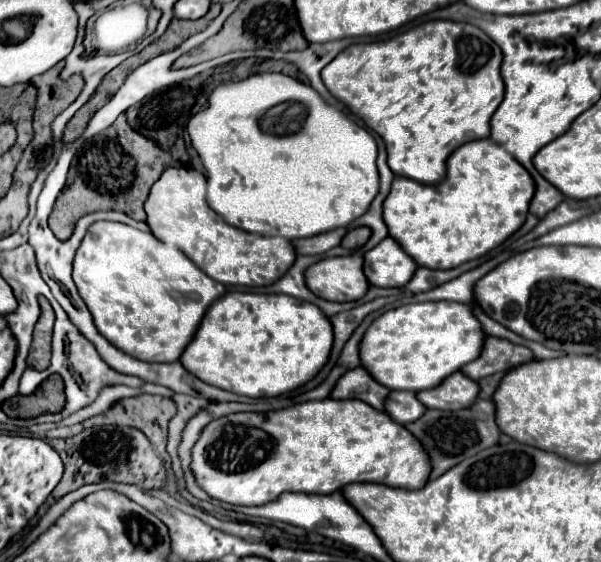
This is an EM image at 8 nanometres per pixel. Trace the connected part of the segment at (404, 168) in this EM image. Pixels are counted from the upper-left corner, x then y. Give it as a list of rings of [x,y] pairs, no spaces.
[[[433,20],[391,40],[351,44],[331,64],[327,64],[327,68],[323,68],[323,82],[337,100],[347,104],[353,114],[381,134],[387,146],[389,168],[397,176],[421,184],[435,184],[445,178],[447,158],[459,146],[471,140],[489,138],[489,120],[505,94],[501,60],[501,48],[483,30],[465,22]]]

